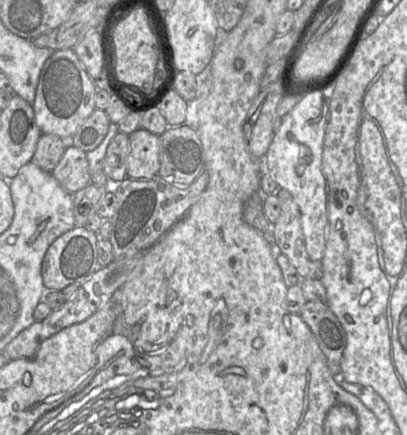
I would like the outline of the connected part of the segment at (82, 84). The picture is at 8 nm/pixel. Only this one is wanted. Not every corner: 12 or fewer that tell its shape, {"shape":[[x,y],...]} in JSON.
{"shape":[[73,49],[45,62],[33,102],[42,134],[69,141],[97,87]]}

